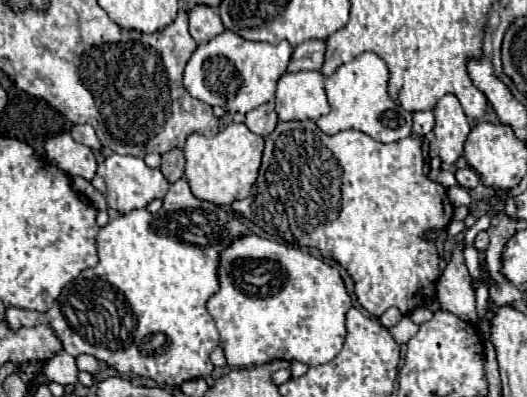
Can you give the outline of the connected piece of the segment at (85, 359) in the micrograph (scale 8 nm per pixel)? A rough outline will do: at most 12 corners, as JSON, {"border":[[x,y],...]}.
{"border":[[79,355],[79,371],[99,375],[101,371],[97,359],[91,355]]}

